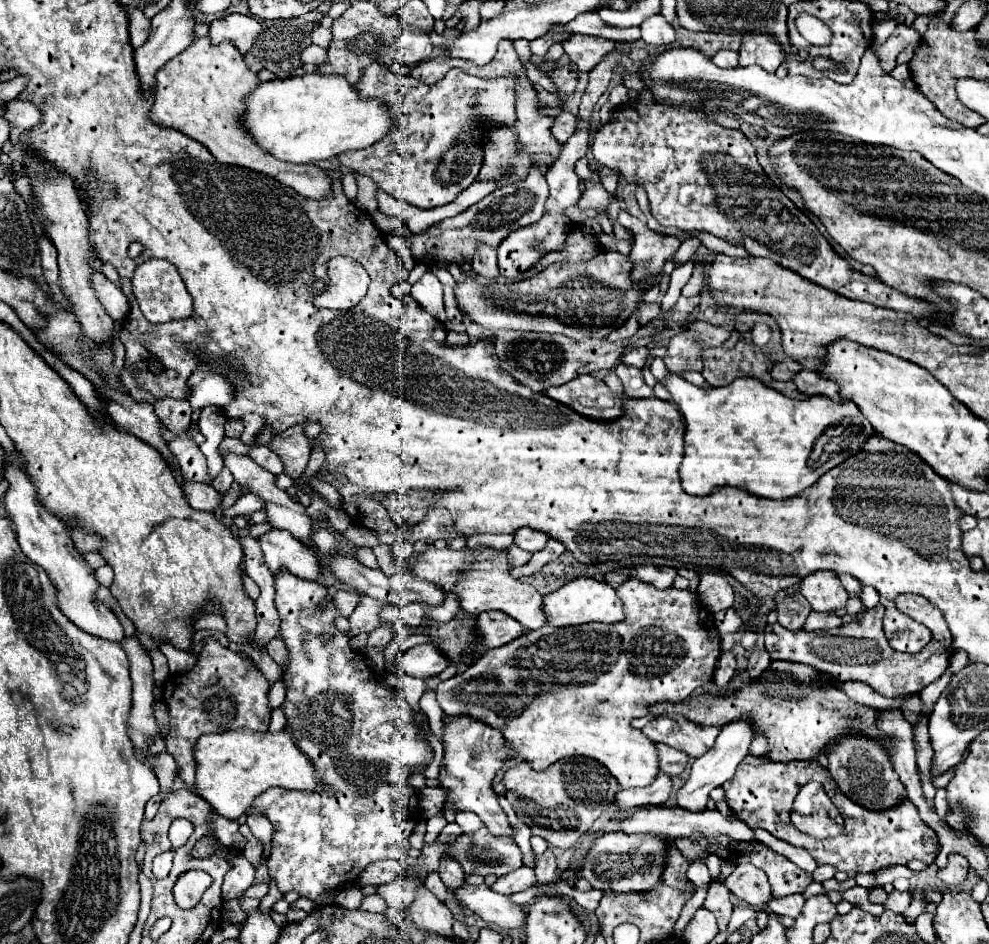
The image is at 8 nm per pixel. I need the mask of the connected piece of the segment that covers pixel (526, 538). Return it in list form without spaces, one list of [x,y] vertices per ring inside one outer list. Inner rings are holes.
[[[520,528],[516,530],[516,540],[514,544],[522,550],[528,550],[528,552],[538,552],[546,546],[548,542],[548,536],[546,534],[540,534],[538,530],[534,528]]]

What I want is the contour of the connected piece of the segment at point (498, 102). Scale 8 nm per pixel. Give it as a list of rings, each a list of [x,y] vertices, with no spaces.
[[[372,64],[362,74],[358,90],[364,98],[376,96],[390,104],[396,126],[382,142],[338,156],[340,164],[370,176],[378,188],[418,208],[448,204],[476,180],[482,166],[482,152],[480,144],[468,138],[470,120],[478,116],[496,124],[510,124],[516,118],[514,78],[482,80],[460,68],[448,70],[436,84],[426,84],[412,76],[398,76],[380,64]]]

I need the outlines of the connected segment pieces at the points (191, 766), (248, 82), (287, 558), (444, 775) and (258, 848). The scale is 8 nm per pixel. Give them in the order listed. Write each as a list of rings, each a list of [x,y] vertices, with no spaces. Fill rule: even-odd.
[[[208,636],[200,650],[198,662],[190,672],[182,676],[170,676],[166,684],[164,702],[170,710],[170,738],[166,738],[168,752],[178,762],[178,776],[194,788],[196,778],[196,762],[194,762],[194,746],[202,734],[218,734],[218,724],[226,724],[226,728],[250,728],[258,732],[266,732],[270,726],[270,680],[256,668],[252,658],[246,658],[230,648],[224,648],[218,638]],[[210,678],[218,678],[216,684],[210,684]]]
[[[196,38],[190,48],[174,56],[158,70],[156,100],[150,118],[160,126],[180,130],[198,140],[220,164],[236,164],[266,174],[296,190],[304,198],[328,198],[332,192],[332,178],[328,176],[328,170],[314,164],[290,164],[278,160],[272,154],[266,154],[254,138],[250,138],[250,132],[242,122],[244,98],[254,92],[258,84],[258,76],[246,66],[244,56],[234,44],[224,42],[220,46],[212,46],[210,38]]]
[[[268,530],[258,538],[264,564],[270,568],[272,574],[290,572],[302,580],[314,580],[318,578],[318,558],[316,552],[298,542],[290,532],[286,530]]]
[[[468,716],[458,718],[446,718],[444,728],[444,744],[446,754],[440,766],[440,786],[448,790],[448,797],[444,803],[453,805],[455,813],[459,811],[470,811],[480,816],[480,820],[486,824],[486,828],[492,834],[498,836],[514,836],[514,828],[508,822],[506,812],[496,800],[496,794],[492,790],[492,781],[496,773],[502,769],[504,760],[512,756],[512,750],[504,744],[504,738],[498,730],[472,720]]]
[[[243,823],[239,826],[240,833],[246,838],[246,848],[243,850],[244,856],[257,869],[261,865],[263,845],[253,836],[248,825]]]

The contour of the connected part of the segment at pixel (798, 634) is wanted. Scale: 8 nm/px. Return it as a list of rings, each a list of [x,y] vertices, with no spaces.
[[[902,594],[896,600],[896,606],[912,616],[918,622],[926,622],[928,630],[932,632],[932,640],[928,646],[918,652],[918,654],[902,654],[886,642],[884,630],[882,630],[882,616],[884,616],[884,606],[878,604],[870,610],[866,610],[862,622],[850,622],[826,632],[806,632],[806,630],[788,630],[782,624],[768,624],[764,628],[764,638],[766,638],[766,650],[770,652],[772,660],[790,660],[790,662],[802,662],[808,664],[824,674],[834,676],[836,680],[860,680],[872,686],[878,694],[886,698],[896,698],[896,696],[906,696],[920,692],[924,686],[940,678],[950,662],[950,654],[954,652],[952,648],[952,636],[950,630],[942,618],[942,614],[922,596],[916,594]]]

